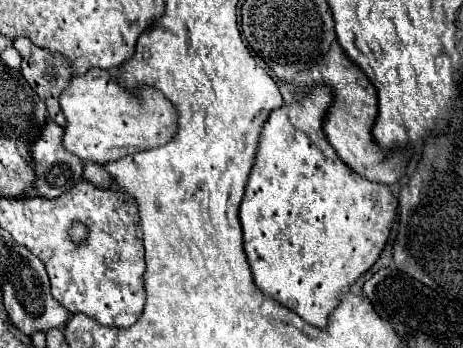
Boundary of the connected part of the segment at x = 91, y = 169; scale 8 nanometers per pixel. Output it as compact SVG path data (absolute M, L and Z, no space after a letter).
M85 166L83 170L83 180L93 184L95 188L109 188L113 182L109 178L109 174L105 174L103 166Z

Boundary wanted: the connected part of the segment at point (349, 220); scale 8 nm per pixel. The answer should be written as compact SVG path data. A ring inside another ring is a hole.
M313 86L311 92L299 94L293 104L283 104L269 114L261 132L261 152L257 154L257 164L251 170L239 208L243 246L255 286L315 328L325 328L329 324L329 316L341 302L341 296L377 262L387 246L397 210L397 200L387 186L365 180L331 150L323 134L323 116L329 104L329 88Z

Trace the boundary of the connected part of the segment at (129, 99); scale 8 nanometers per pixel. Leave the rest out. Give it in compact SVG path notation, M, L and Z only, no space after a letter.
M95 68L83 76L73 76L59 96L59 104L67 118L63 146L79 156L83 164L105 164L127 154L163 146L175 134L177 114L159 90L143 88L143 92L133 96L113 80L109 70Z

